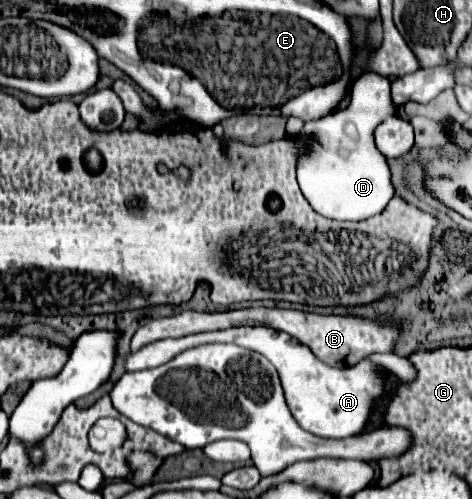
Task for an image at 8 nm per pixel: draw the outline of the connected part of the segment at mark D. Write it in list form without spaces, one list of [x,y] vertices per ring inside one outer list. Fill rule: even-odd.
[[[364,72],[352,84],[352,102],[346,110],[302,126],[298,138],[304,138],[308,152],[300,154],[296,174],[302,194],[318,214],[332,220],[364,220],[386,208],[394,188],[386,158],[374,146],[374,126],[392,114],[396,108],[390,100],[390,80]]]

